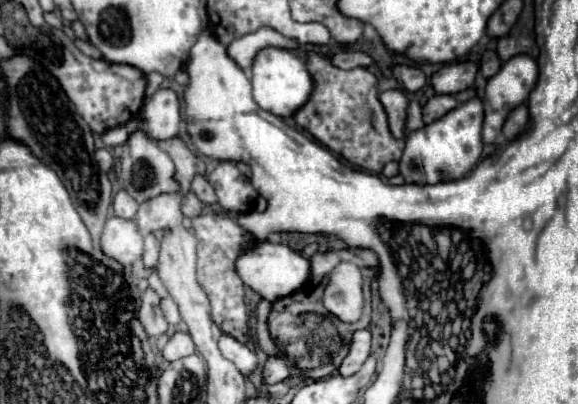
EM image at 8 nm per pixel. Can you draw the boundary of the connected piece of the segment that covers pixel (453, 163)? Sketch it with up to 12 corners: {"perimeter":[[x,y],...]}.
{"perimeter":[[473,97],[411,131],[407,183],[465,177],[479,161],[483,103]]}

